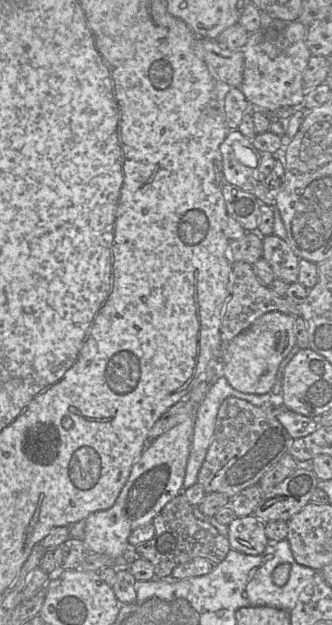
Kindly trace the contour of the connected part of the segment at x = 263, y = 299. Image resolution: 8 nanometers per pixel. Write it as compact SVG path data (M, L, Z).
M234 262L229 274L229 298L222 313L222 348L234 337L246 330L265 313L279 311L295 317L300 316L300 305L286 296L278 296L264 285L255 275L253 267L247 262Z

